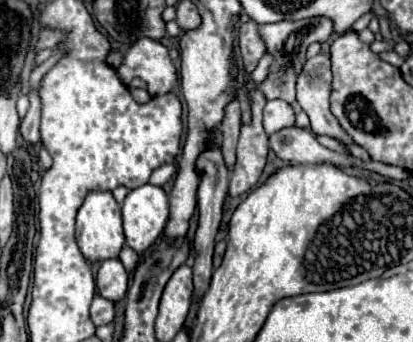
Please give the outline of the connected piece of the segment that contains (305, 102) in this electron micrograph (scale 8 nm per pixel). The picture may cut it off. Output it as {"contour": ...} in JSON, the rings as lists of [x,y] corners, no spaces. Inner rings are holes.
{"contour":[[[315,55],[305,61],[297,79],[297,101],[311,119],[311,131],[315,135],[329,135],[343,143],[353,143],[341,129],[339,121],[329,111],[331,95],[331,61],[329,55]]]}

